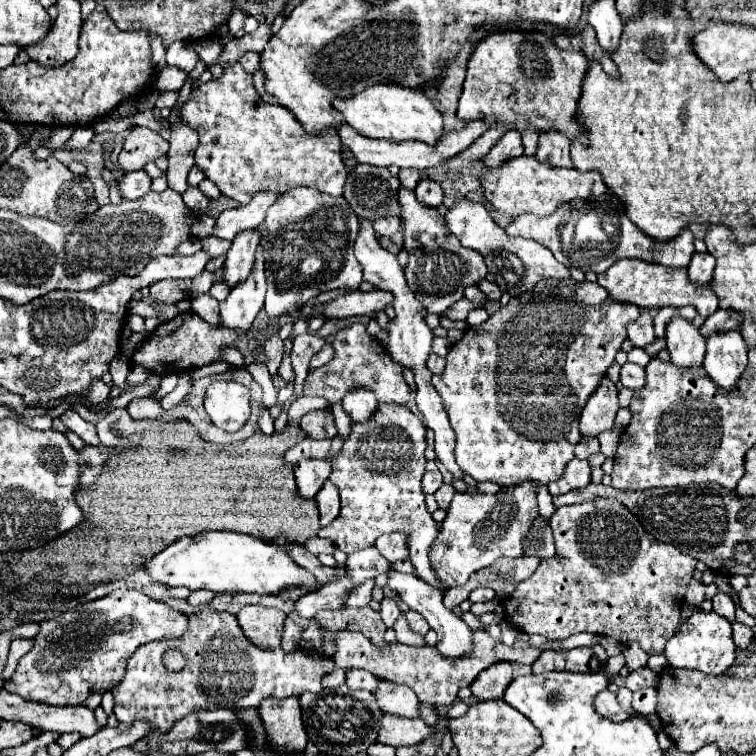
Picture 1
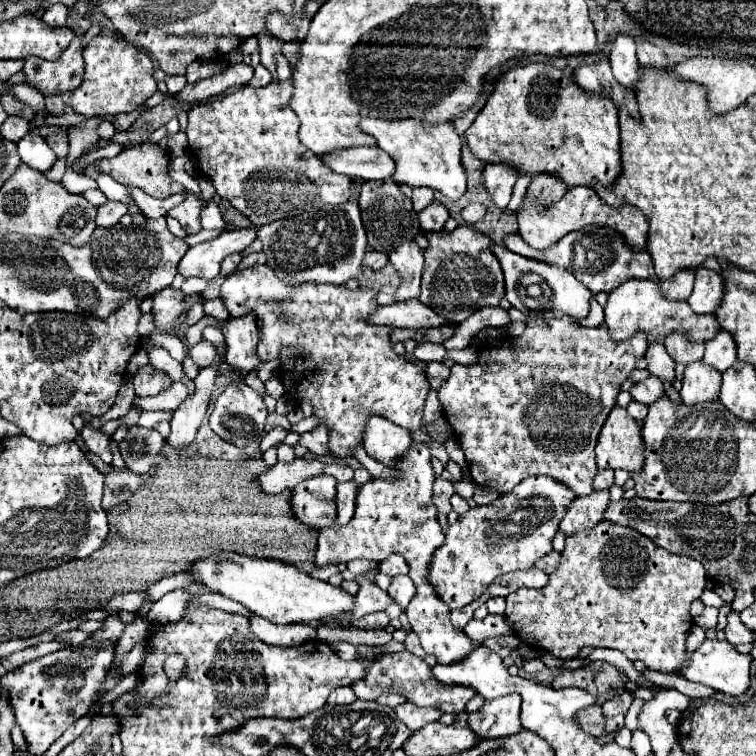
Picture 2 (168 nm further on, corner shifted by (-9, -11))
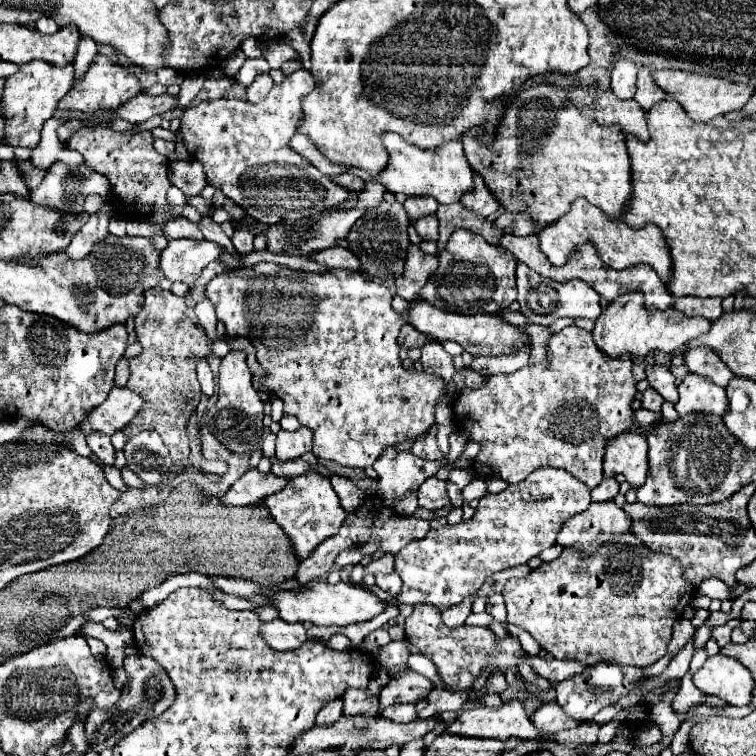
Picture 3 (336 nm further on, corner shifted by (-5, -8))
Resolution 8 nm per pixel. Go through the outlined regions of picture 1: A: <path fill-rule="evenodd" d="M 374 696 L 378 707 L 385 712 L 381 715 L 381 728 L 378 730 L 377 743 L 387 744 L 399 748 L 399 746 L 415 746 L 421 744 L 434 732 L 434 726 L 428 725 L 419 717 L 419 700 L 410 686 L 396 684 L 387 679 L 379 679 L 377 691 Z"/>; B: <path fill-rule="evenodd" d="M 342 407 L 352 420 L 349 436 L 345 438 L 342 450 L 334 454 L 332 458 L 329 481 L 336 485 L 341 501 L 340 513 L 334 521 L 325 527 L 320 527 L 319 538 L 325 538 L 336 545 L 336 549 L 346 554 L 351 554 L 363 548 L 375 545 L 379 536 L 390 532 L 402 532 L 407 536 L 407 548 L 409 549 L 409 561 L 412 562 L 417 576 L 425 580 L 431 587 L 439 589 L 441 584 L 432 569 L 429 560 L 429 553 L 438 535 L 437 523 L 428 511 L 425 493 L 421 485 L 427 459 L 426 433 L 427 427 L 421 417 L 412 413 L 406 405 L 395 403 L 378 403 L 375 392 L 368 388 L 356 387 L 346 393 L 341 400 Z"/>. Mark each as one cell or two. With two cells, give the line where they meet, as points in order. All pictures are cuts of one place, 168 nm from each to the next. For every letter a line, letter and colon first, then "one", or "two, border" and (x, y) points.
A: two, border (385, 713), (402, 716), (418, 717)
B: two, border (379, 403), (372, 415), (363, 422), (352, 421)

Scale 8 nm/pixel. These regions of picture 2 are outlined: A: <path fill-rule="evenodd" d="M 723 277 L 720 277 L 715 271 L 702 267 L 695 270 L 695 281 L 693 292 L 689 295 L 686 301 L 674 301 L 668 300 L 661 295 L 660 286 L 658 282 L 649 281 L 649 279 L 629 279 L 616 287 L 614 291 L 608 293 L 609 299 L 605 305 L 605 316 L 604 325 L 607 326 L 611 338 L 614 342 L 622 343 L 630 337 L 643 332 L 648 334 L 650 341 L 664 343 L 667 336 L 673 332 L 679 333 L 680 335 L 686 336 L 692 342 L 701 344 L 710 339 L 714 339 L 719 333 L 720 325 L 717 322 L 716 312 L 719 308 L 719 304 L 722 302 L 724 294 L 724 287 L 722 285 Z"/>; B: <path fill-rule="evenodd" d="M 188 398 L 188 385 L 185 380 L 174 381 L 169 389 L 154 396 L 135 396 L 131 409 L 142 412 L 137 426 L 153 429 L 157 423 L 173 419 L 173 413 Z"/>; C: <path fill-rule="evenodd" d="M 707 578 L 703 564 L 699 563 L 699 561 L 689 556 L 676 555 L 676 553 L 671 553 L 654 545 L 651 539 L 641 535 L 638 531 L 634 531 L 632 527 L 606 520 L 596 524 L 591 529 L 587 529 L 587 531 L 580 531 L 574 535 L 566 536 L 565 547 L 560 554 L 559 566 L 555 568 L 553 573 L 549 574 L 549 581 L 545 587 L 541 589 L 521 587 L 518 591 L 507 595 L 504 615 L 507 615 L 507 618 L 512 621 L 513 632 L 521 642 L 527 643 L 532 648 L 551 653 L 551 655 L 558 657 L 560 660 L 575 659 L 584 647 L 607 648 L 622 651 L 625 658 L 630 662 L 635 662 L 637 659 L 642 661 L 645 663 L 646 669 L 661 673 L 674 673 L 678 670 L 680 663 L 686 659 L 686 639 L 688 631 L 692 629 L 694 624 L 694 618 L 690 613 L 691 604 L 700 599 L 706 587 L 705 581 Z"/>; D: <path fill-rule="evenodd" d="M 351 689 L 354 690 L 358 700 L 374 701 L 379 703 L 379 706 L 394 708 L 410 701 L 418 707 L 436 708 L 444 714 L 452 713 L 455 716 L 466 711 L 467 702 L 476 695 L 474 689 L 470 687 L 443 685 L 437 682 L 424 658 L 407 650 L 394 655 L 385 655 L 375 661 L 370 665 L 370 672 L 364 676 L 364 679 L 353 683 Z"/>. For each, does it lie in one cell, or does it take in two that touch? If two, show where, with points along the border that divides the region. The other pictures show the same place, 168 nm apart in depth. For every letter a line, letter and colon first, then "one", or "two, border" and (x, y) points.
A: two, border (686, 299), (687, 304), (696, 313), (715, 316)
B: two, border (142, 412), (145, 410), (171, 410), (173, 412)
C: one
D: two, border (407, 700), (396, 692), (384, 692), (376, 701)

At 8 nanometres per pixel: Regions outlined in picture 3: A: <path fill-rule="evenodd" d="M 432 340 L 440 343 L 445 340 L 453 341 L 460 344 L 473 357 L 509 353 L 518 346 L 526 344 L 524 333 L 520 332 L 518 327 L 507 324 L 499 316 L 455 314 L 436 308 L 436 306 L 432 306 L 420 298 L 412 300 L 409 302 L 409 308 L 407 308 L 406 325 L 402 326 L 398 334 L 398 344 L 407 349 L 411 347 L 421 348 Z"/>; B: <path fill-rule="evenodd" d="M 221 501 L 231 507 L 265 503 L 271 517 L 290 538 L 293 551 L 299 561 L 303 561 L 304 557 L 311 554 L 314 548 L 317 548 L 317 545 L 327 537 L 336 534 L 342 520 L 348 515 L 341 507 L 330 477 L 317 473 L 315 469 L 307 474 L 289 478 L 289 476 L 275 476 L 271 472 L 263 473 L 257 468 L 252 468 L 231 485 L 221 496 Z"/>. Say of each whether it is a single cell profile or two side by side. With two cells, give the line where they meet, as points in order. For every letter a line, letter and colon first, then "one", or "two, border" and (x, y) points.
A: two, border (406, 325), (411, 325), (432, 339)
B: two, border (290, 478), (284, 486), (271, 493), (264, 502)

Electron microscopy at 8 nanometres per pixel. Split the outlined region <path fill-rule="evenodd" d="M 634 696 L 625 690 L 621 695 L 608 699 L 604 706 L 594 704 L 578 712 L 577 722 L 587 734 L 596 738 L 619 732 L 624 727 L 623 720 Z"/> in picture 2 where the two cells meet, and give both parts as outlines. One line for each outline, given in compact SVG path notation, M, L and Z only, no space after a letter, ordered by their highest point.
M625 690L621 695L606 701L602 708L603 715L606 716L606 734L619 732L624 727L623 720L633 699L632 692Z
M594 704L578 712L577 716L577 722L582 731L596 738L606 734L606 716L603 715L602 708L599 704Z

